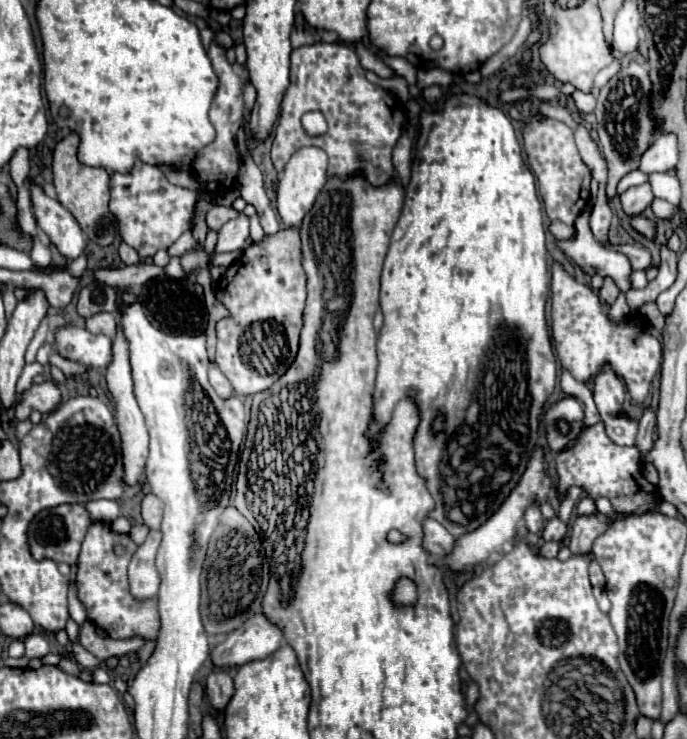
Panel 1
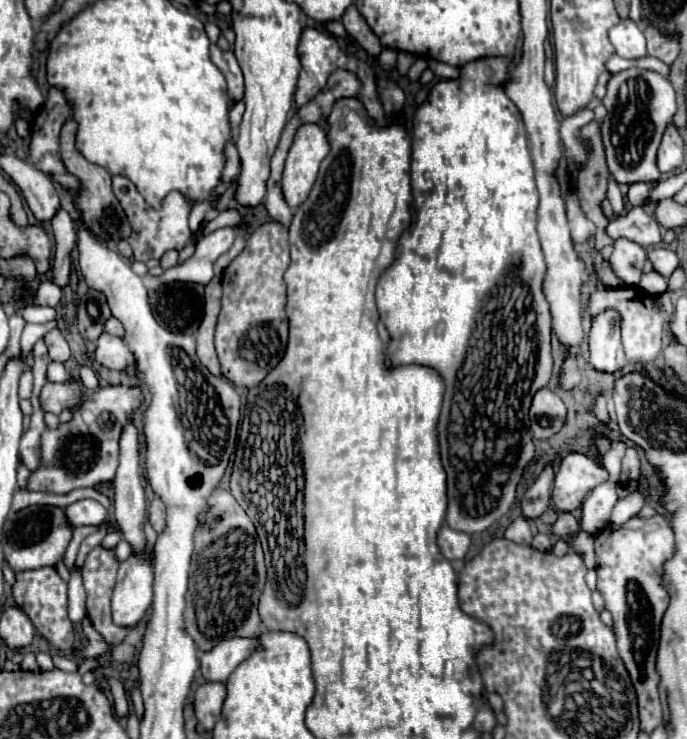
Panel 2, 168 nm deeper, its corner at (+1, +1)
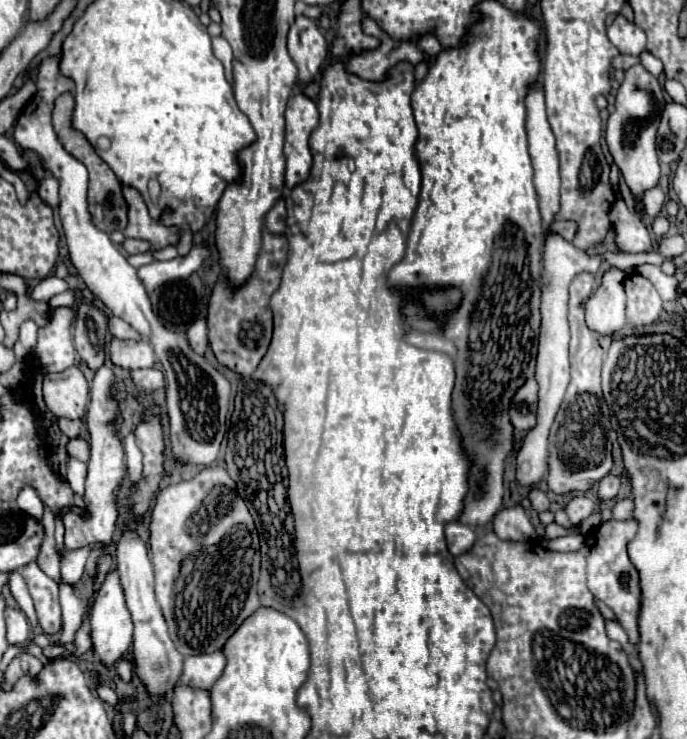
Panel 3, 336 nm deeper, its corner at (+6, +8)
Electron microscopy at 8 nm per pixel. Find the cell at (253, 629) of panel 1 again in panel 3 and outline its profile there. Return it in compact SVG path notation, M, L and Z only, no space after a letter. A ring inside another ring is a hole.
M220 650L212 654L198 654L188 656L184 660L184 672L180 678L180 684L192 684L196 688L212 688L212 684L220 678L226 666L226 656Z

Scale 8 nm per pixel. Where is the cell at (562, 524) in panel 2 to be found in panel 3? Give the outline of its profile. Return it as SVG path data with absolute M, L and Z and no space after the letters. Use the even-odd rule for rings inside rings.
M588 496L572 498L572 500L566 504L568 520L570 520L572 524L580 524L584 518L588 518L588 516L592 514L592 508L594 508L592 498L588 498Z

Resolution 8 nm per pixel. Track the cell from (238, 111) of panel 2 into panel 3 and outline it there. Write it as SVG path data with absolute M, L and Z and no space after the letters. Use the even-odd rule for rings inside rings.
M218 36L218 38L212 38L212 46L214 46L216 58L224 64L226 80L232 84L234 78L232 78L232 48L230 48L230 44L222 36Z

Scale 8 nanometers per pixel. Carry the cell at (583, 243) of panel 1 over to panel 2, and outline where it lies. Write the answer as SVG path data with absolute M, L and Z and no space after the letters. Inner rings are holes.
M629 239L613 241L613 259L609 259L617 277L625 281L625 285L639 285L641 267L645 263L645 249Z

